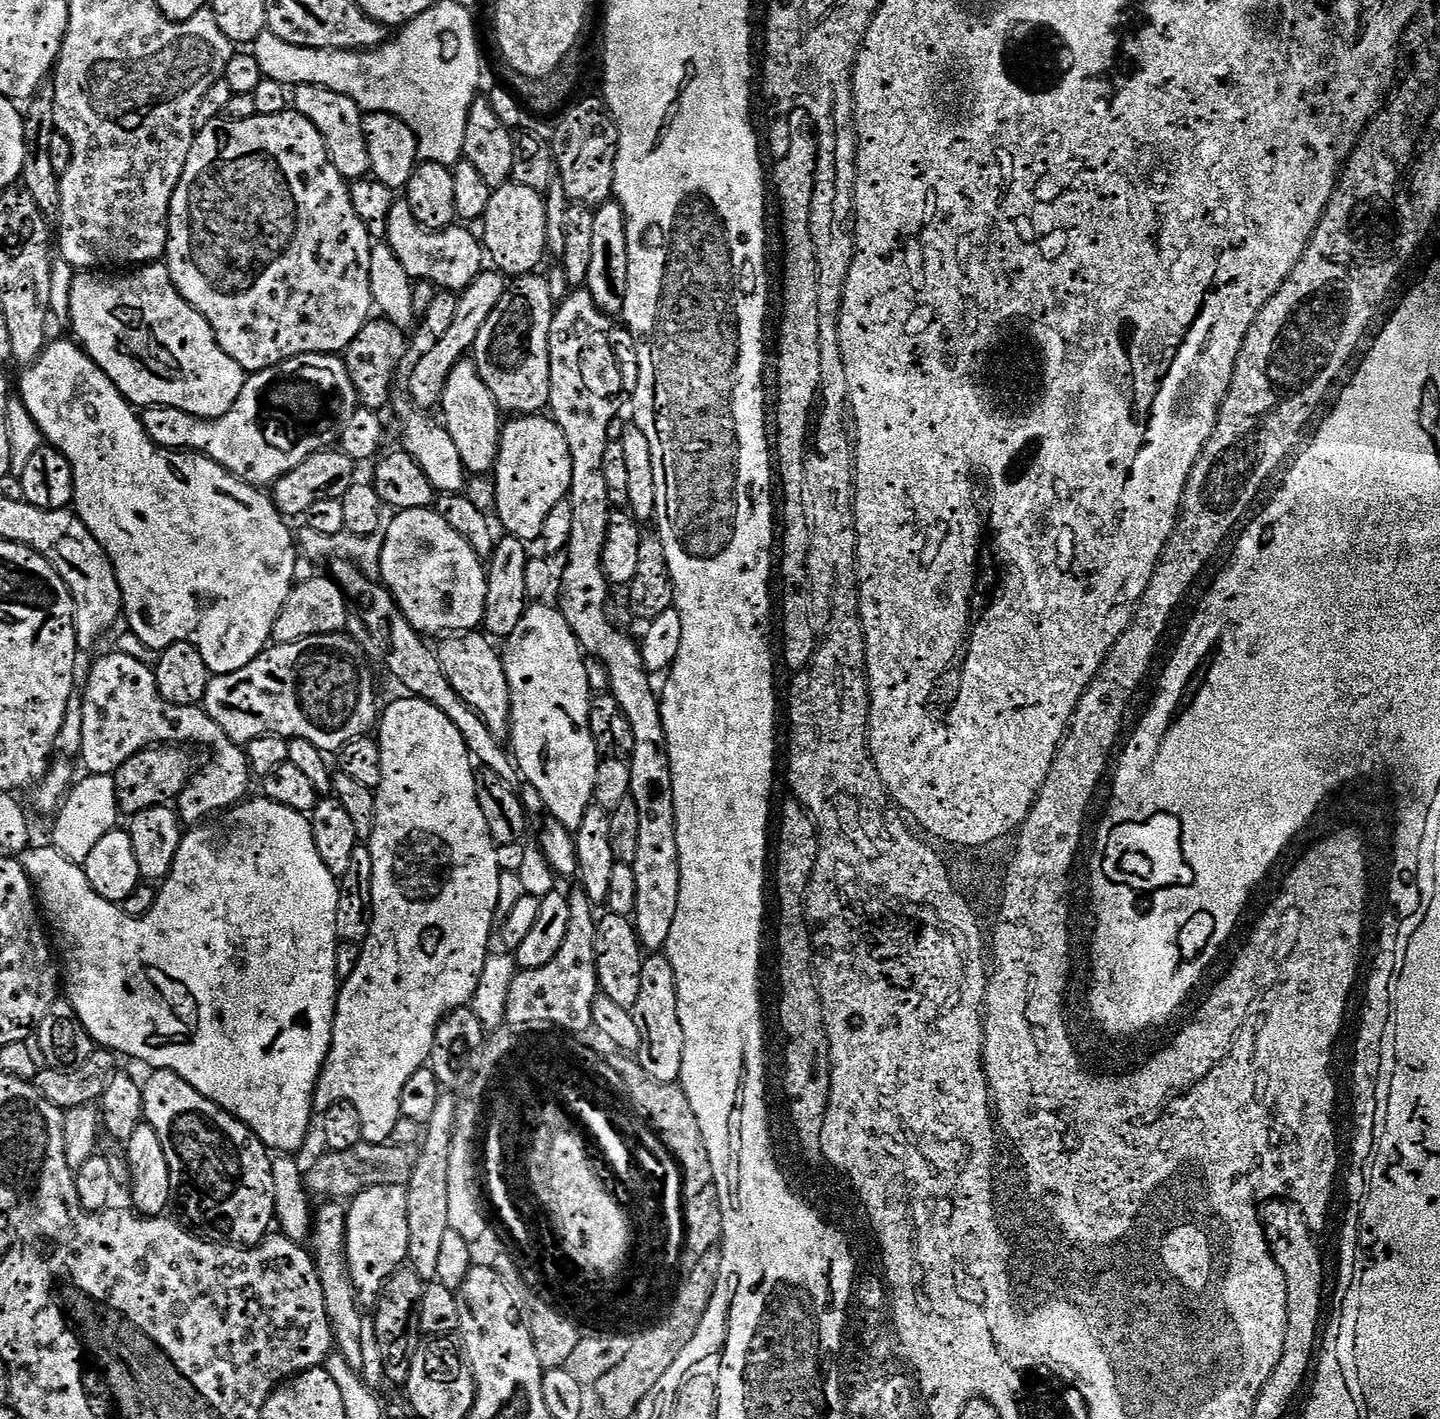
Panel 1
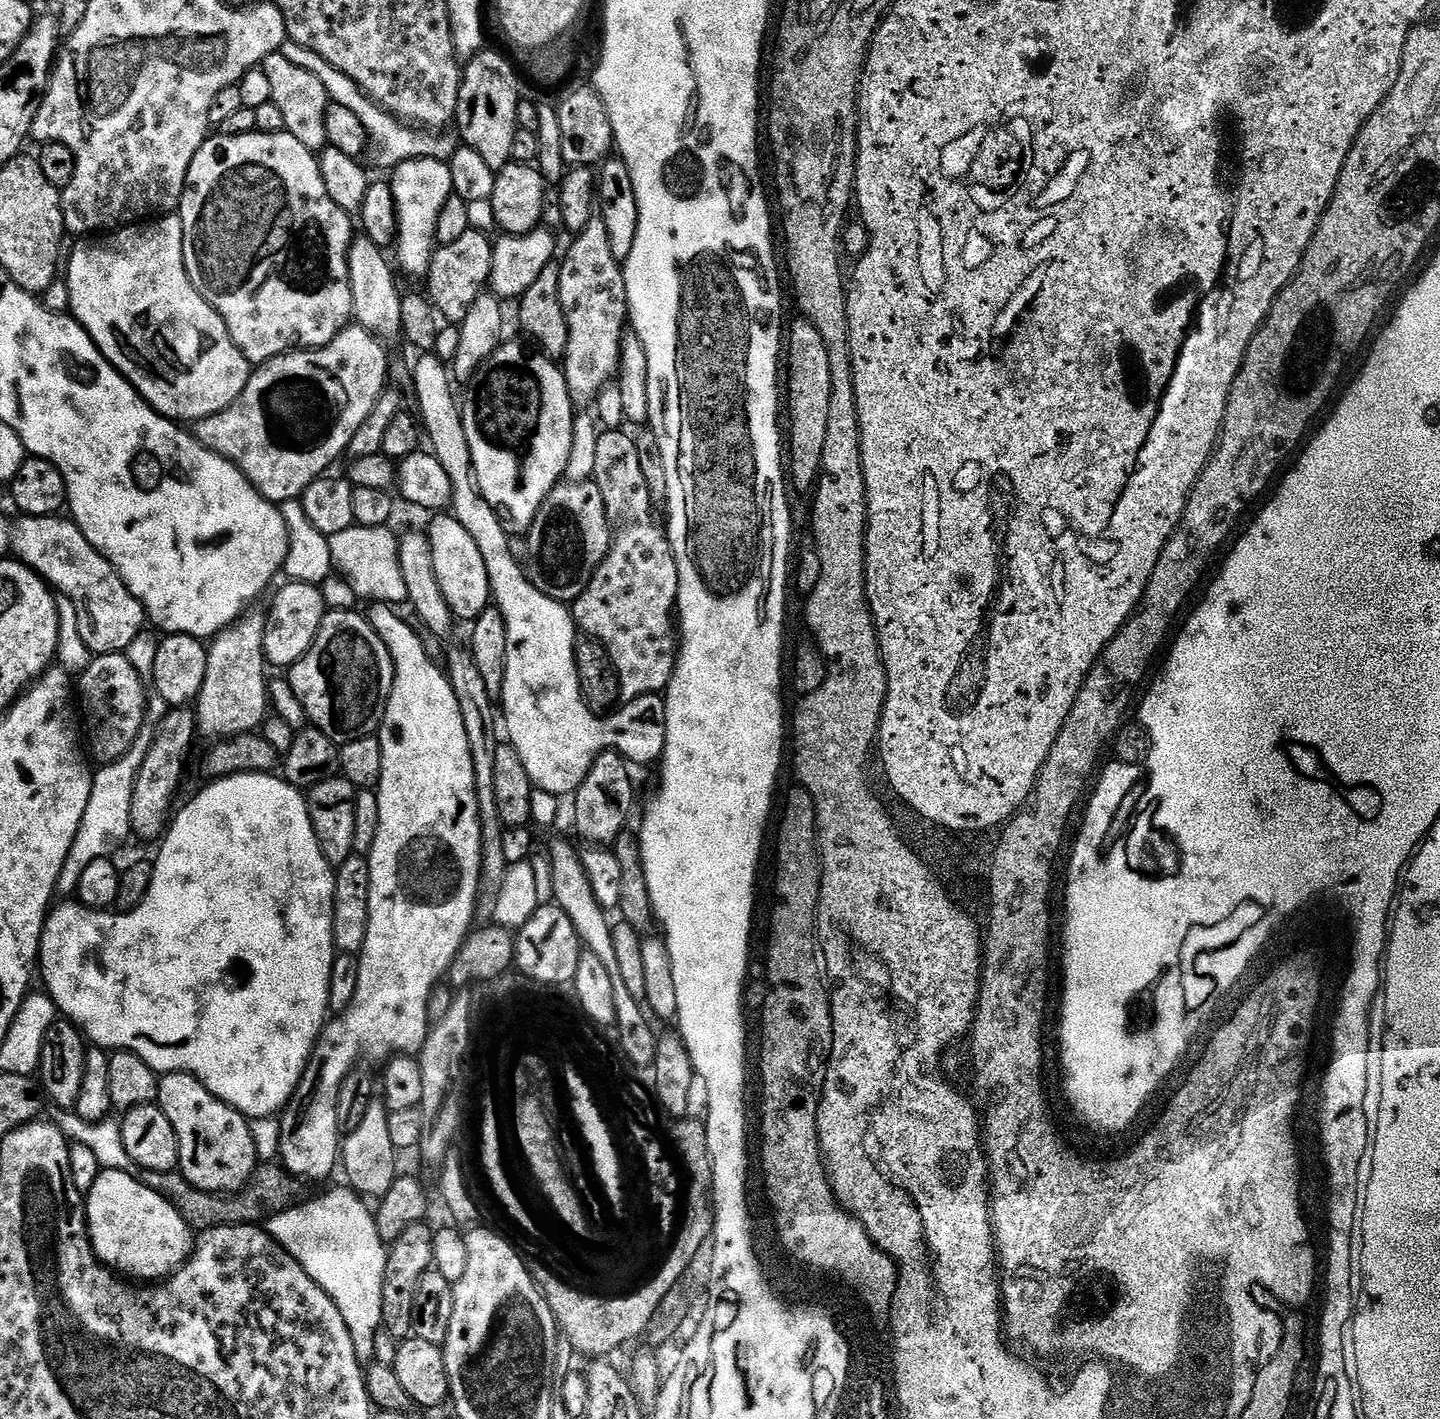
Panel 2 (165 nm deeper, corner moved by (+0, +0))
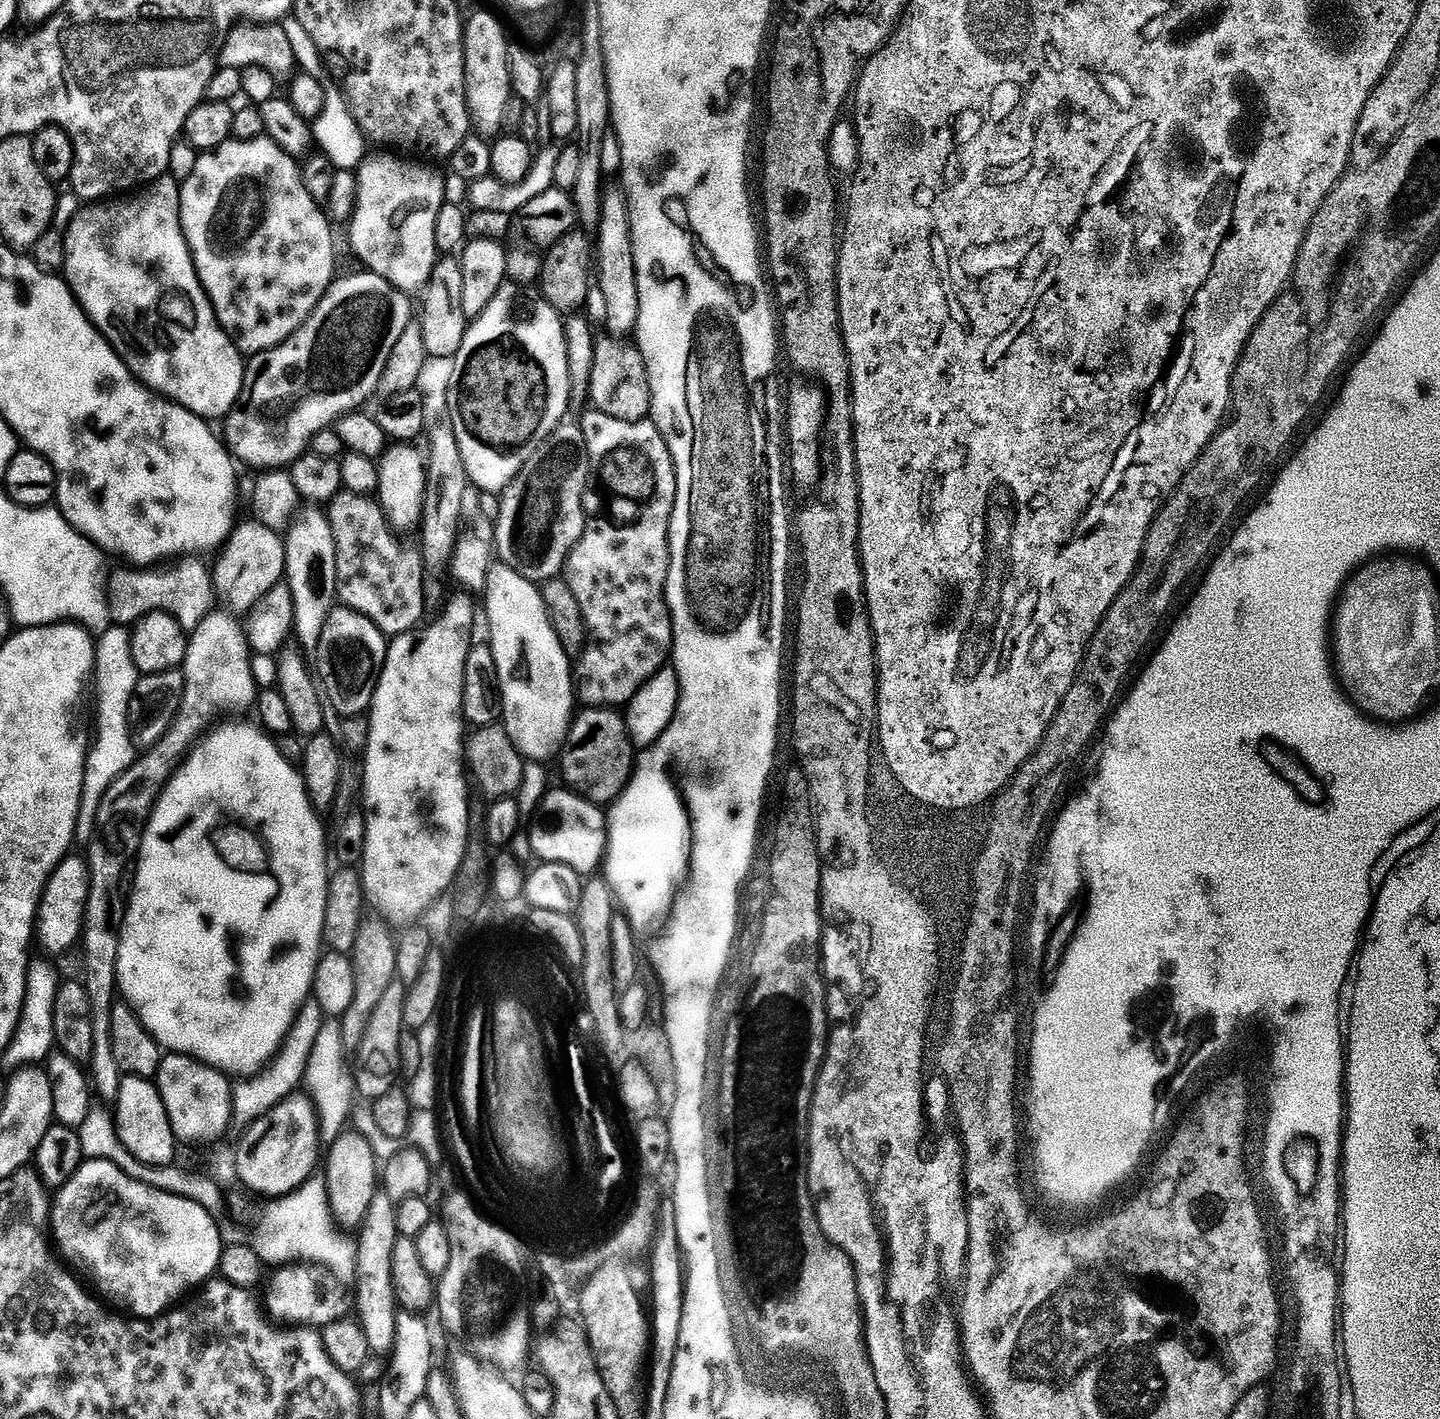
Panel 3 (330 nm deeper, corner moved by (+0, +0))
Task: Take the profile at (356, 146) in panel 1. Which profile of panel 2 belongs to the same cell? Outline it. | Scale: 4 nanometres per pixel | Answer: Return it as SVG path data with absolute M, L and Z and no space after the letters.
M283 51L266 57L262 69L270 80L271 101L282 110L288 133L298 138L302 146L313 150L323 149L328 144L326 122L330 107L330 97L326 86L322 86L322 82L318 82L318 78L314 78L310 70L302 70L302 66L294 66L294 62L290 62L290 58L286 58Z

